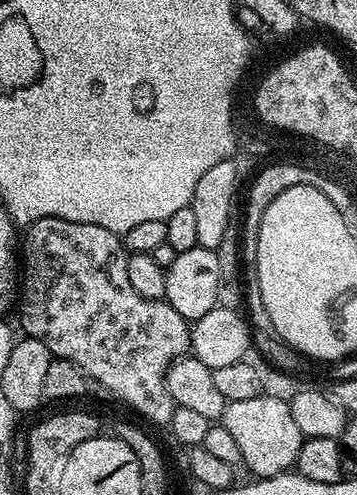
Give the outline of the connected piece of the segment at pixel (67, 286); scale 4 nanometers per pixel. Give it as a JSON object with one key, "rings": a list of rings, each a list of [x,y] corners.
{"rings":[[[42,218],[32,222],[26,227],[27,239],[23,242],[23,262],[21,258],[21,281],[17,286],[17,311],[19,310],[19,322],[23,325],[22,333],[29,338],[41,340],[45,348],[55,358],[64,358],[71,361],[79,370],[83,371],[91,380],[99,382],[102,389],[108,394],[116,394],[123,402],[128,402],[137,413],[151,422],[170,423],[173,401],[167,393],[167,371],[178,359],[184,357],[191,348],[191,326],[188,319],[183,318],[165,300],[154,302],[145,296],[137,296],[133,284],[129,284],[129,272],[127,271],[127,255],[123,239],[114,234],[109,228],[101,228],[97,224],[81,224],[80,222],[66,222],[60,218]]]}

